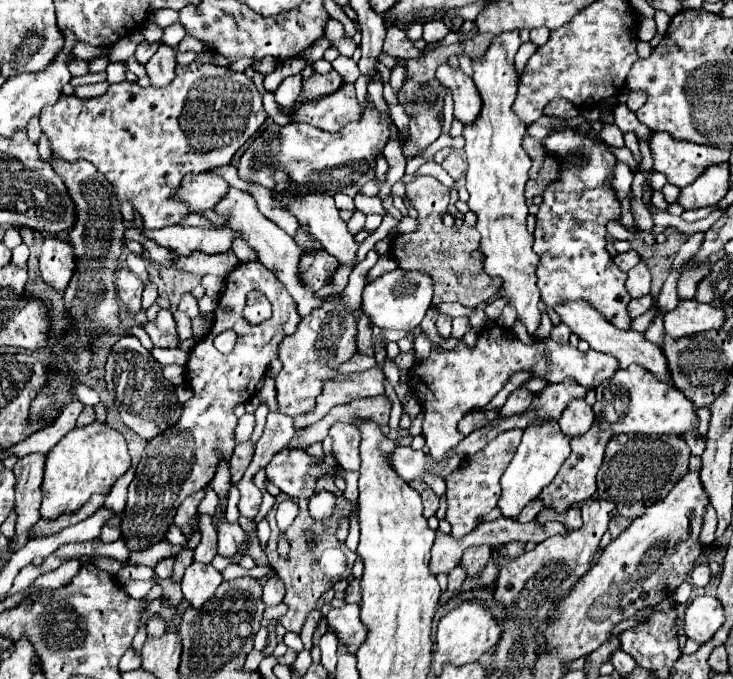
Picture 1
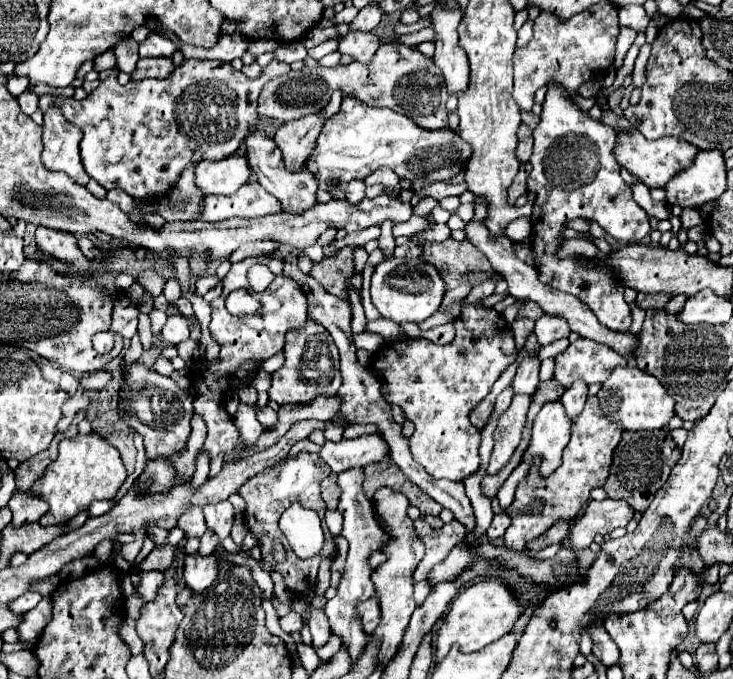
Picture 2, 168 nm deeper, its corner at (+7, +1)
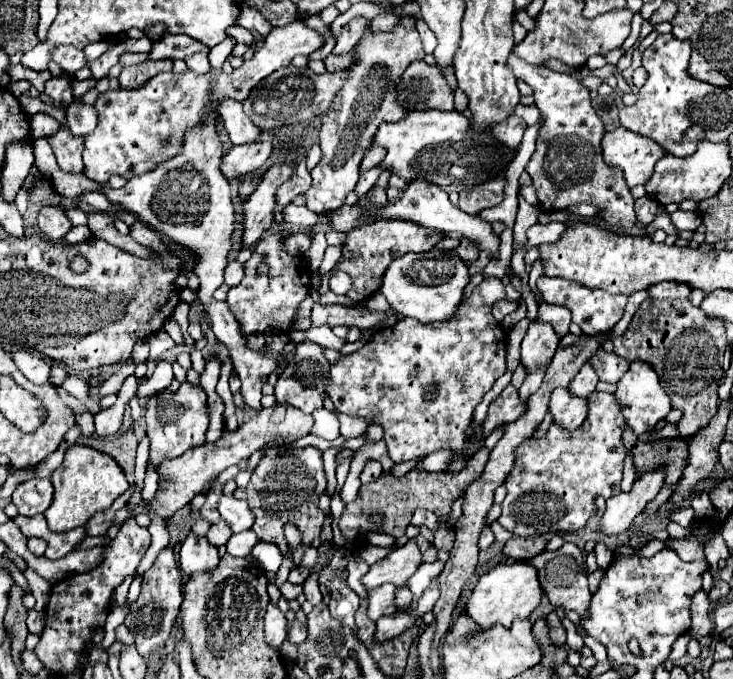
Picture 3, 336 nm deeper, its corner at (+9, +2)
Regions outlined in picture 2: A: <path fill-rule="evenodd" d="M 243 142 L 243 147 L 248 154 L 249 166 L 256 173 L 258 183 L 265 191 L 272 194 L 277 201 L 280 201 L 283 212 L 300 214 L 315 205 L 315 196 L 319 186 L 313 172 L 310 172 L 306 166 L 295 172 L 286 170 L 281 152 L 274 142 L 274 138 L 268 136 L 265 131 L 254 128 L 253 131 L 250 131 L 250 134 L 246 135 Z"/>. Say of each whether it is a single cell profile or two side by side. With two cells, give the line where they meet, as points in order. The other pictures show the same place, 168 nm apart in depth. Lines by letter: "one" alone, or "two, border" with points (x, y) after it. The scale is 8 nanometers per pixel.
A: one

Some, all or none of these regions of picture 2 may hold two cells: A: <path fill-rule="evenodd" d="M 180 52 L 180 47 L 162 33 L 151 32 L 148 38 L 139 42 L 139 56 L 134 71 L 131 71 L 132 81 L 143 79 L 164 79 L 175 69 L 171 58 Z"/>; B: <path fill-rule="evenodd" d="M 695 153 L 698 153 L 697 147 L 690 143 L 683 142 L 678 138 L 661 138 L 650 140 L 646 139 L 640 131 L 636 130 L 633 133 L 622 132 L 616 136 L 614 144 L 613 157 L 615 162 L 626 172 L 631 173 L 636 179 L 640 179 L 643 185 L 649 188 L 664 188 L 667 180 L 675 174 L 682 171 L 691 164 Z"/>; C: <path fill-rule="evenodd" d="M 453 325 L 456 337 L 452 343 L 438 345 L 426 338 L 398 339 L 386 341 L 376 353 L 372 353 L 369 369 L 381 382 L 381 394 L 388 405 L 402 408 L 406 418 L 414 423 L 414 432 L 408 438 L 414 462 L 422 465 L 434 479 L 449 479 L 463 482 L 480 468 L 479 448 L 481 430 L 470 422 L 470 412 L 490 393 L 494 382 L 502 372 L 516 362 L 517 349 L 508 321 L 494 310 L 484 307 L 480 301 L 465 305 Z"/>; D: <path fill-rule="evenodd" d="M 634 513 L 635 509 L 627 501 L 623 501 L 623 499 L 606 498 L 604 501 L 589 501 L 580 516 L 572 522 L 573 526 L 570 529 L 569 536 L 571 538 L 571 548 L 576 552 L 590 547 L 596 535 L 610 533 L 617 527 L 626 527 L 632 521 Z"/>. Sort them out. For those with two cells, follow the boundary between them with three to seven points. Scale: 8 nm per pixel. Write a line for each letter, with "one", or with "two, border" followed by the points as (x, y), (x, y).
A: two, border (141, 58), (156, 57), (170, 58)
B: one
C: one
D: one

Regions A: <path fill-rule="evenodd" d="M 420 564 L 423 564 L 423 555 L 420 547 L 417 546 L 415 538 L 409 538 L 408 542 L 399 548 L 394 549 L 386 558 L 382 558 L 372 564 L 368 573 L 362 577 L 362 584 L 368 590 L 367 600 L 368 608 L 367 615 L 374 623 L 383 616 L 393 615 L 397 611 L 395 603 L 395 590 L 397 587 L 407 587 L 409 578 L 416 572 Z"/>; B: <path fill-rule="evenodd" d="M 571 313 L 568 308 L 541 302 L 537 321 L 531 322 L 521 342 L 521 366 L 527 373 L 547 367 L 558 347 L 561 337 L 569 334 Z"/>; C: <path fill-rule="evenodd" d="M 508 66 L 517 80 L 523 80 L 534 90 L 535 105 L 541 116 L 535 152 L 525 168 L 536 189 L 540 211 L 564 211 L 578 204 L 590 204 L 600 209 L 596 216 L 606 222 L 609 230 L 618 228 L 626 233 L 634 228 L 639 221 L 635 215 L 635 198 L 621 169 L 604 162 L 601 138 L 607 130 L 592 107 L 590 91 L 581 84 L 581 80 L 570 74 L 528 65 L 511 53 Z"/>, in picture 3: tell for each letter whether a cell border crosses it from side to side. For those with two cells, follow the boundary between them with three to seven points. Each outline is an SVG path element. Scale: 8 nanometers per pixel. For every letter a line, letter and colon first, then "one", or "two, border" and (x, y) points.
A: two, border (396, 587), (391, 582), (386, 582), (368, 591)
B: two, border (536, 321), (546, 322), (560, 337)
C: one

